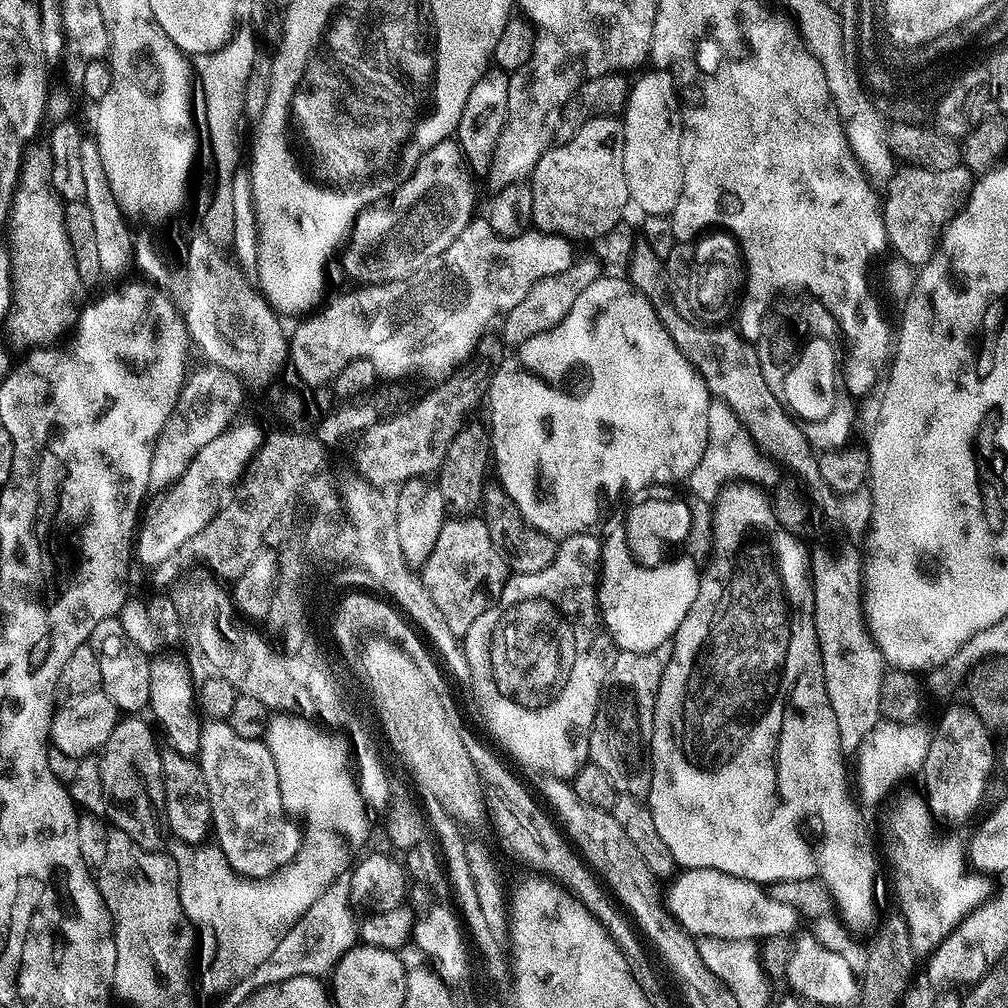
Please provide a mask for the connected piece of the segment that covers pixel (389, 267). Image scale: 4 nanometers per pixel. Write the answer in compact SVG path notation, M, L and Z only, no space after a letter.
M455 139L438 142L418 162L412 176L397 188L387 199L368 205L353 225L350 241L343 251L344 272L357 285L385 284L390 280L405 280L407 276L420 271L442 254L462 230L474 219L476 188L472 185L474 173L469 167L463 149Z

